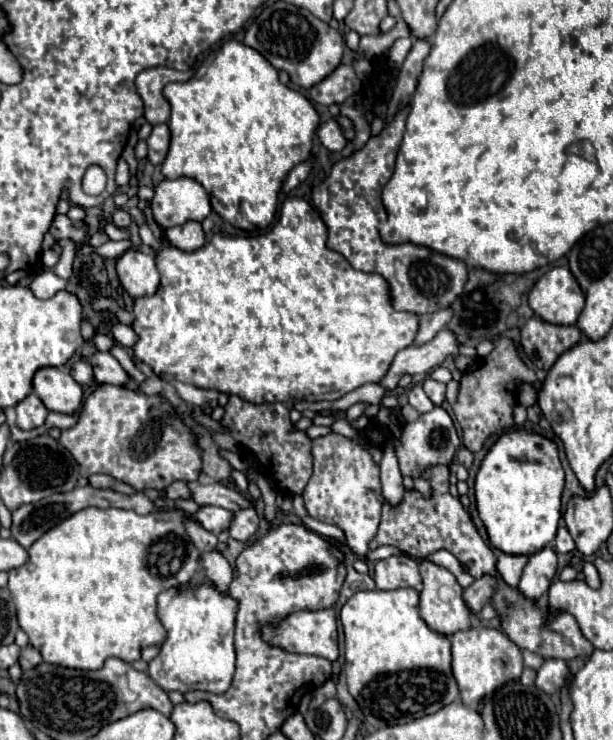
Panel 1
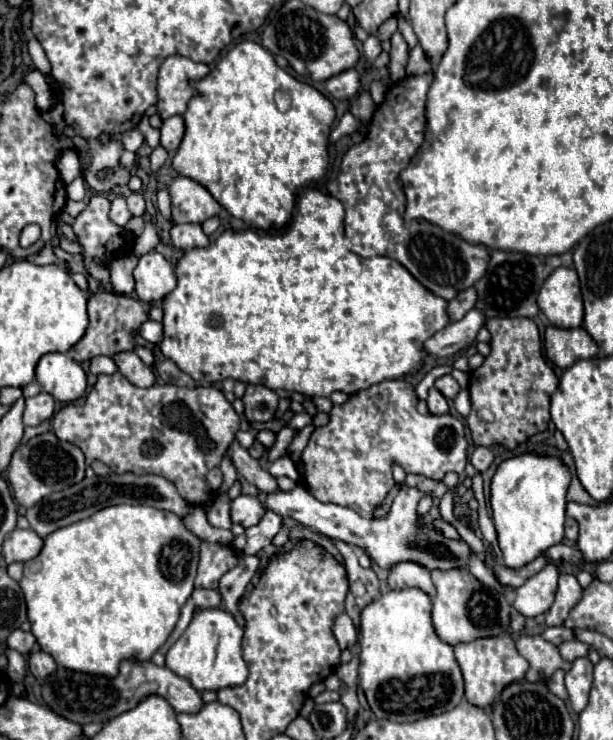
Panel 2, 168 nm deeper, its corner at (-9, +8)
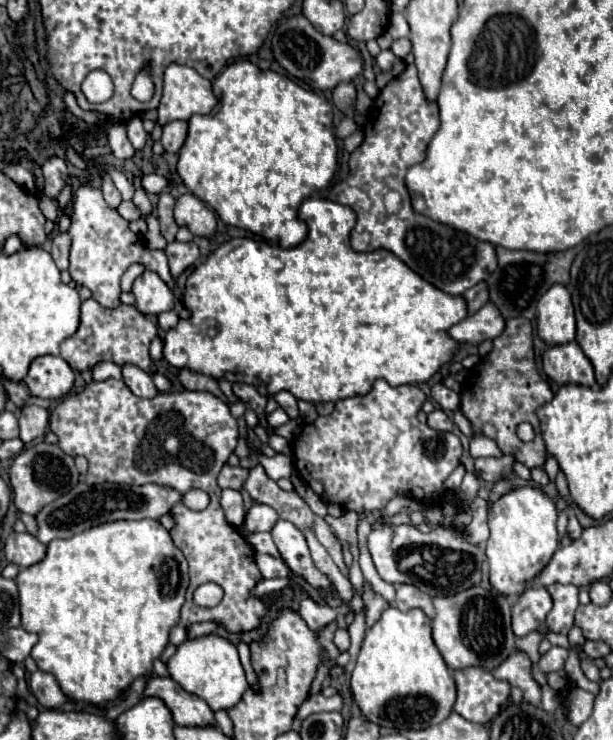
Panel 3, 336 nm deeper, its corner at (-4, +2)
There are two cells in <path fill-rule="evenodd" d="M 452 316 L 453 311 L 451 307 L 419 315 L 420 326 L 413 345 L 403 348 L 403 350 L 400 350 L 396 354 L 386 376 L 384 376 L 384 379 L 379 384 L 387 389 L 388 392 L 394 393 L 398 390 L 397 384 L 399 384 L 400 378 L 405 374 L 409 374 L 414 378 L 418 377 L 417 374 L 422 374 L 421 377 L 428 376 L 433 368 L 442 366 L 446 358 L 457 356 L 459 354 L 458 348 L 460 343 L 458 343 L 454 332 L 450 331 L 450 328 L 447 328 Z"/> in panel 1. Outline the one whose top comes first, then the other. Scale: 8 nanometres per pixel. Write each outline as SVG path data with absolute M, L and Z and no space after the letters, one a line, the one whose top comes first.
M451 307L443 308L436 312L419 315L420 326L413 345L420 346L430 342L443 328L447 328L453 311Z
M443 328L432 338L430 342L420 346L408 346L400 350L390 365L386 376L379 384L388 392L396 392L397 384L405 374L414 378L417 374L421 377L428 376L433 368L442 366L446 358L455 357L458 353L459 344L454 332L450 328Z

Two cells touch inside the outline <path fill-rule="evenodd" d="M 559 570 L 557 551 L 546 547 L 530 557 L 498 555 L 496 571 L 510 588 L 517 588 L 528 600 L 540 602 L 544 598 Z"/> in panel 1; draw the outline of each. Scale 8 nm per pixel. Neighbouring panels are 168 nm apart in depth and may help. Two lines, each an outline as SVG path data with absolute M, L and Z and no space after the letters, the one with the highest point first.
M552 546L543 548L529 557L517 590L528 600L540 602L540 596L546 596L558 570L557 551Z
M498 555L496 557L496 571L502 576L510 588L517 588L520 583L524 567L528 565L529 557L523 555Z

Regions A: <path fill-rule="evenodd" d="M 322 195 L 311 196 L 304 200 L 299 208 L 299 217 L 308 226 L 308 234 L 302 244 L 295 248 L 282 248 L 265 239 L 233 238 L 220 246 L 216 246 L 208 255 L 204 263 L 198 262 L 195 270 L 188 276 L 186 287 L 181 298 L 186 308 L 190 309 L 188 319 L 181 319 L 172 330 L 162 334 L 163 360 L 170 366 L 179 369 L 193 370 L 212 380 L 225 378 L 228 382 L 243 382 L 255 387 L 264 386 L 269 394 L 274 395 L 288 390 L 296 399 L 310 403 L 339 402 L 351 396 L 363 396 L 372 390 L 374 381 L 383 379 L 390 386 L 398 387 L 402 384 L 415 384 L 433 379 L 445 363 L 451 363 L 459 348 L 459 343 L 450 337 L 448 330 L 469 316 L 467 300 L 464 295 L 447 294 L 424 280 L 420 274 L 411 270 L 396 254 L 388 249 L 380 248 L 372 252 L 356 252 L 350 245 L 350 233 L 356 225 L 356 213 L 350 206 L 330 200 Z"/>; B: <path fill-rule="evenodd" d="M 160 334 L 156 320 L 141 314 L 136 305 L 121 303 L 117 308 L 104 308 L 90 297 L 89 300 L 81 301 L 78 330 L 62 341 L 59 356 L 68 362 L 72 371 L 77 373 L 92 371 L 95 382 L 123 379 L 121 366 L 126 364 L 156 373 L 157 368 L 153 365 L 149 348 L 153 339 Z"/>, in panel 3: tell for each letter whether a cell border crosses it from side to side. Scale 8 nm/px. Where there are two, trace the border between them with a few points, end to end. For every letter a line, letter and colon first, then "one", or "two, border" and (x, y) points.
A: one
B: two, border (120, 367), (113, 361), (103, 360), (99, 361), (90, 370)

